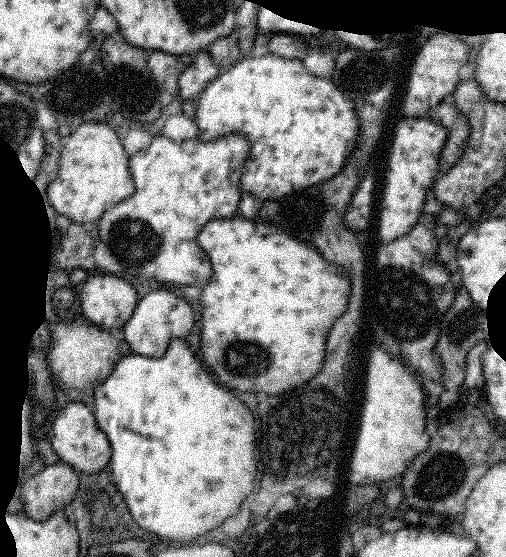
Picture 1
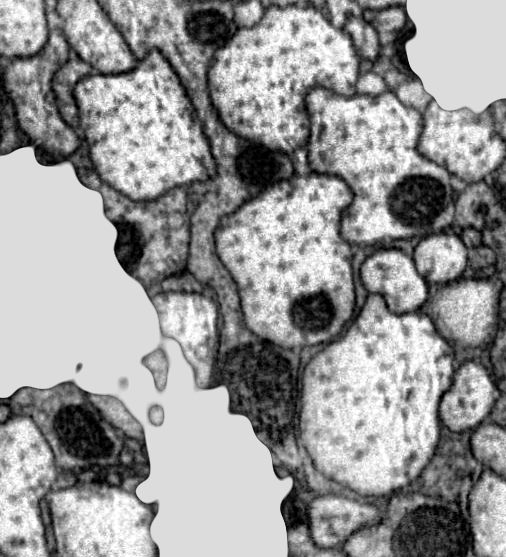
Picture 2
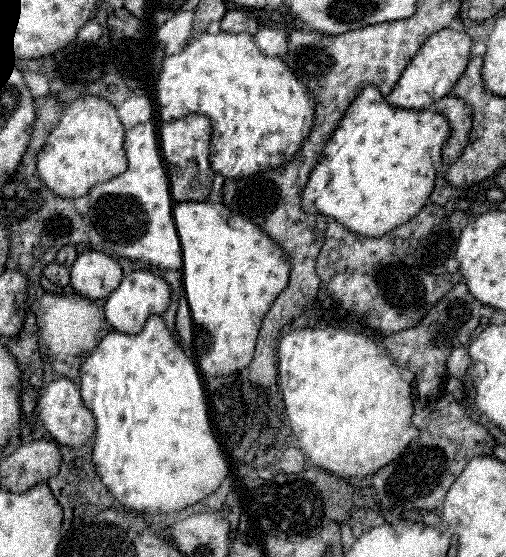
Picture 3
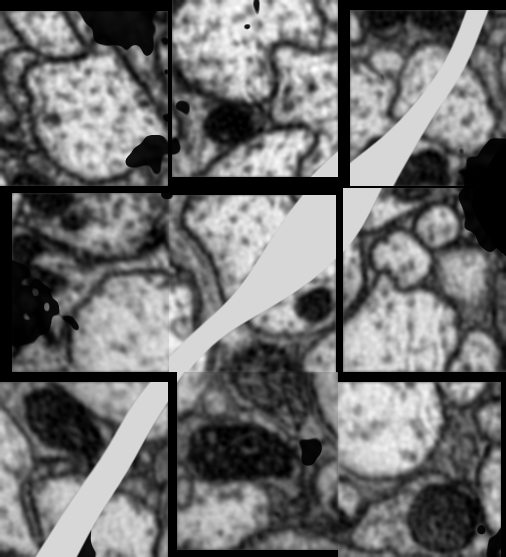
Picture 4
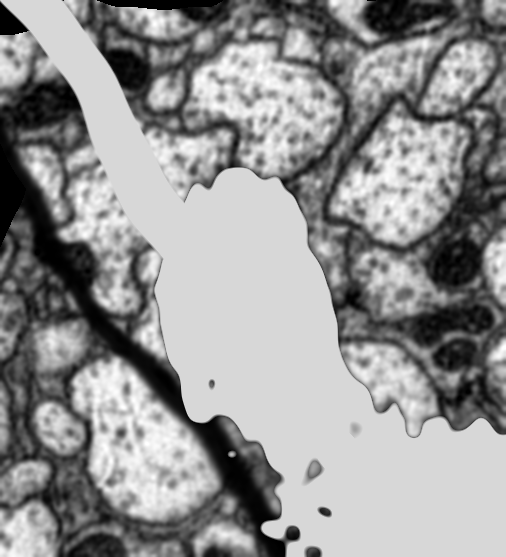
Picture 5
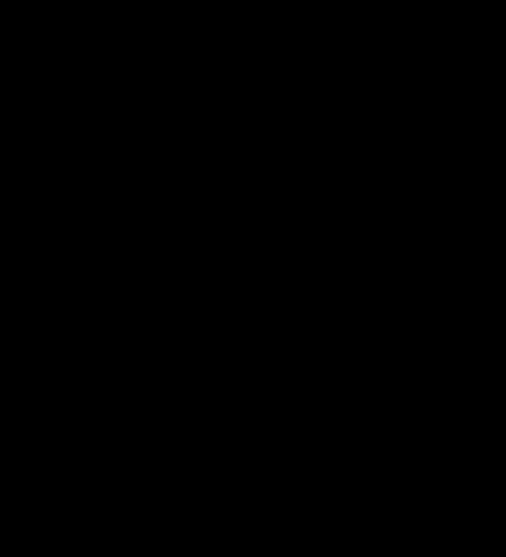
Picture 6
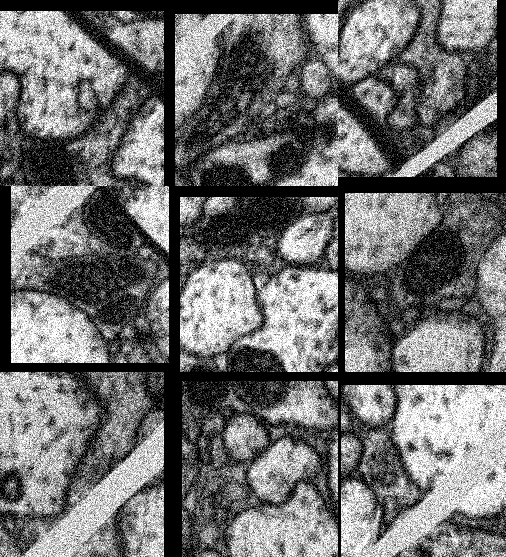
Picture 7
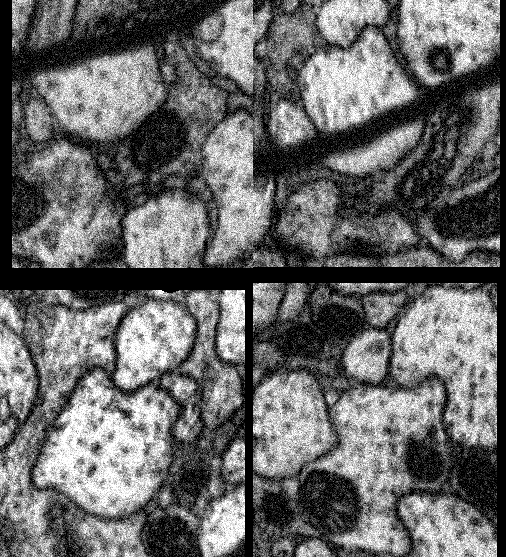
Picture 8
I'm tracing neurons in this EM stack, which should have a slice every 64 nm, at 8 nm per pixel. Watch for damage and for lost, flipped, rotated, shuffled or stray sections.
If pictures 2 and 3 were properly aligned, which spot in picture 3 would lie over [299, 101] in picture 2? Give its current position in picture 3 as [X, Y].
[218, 128]

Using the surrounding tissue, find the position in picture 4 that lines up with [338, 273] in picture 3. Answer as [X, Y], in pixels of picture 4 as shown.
[143, 215]

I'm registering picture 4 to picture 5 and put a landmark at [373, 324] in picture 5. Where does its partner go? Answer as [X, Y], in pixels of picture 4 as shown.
[136, 256]

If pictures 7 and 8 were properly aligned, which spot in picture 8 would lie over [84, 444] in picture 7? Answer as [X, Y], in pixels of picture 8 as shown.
[28, 25]

